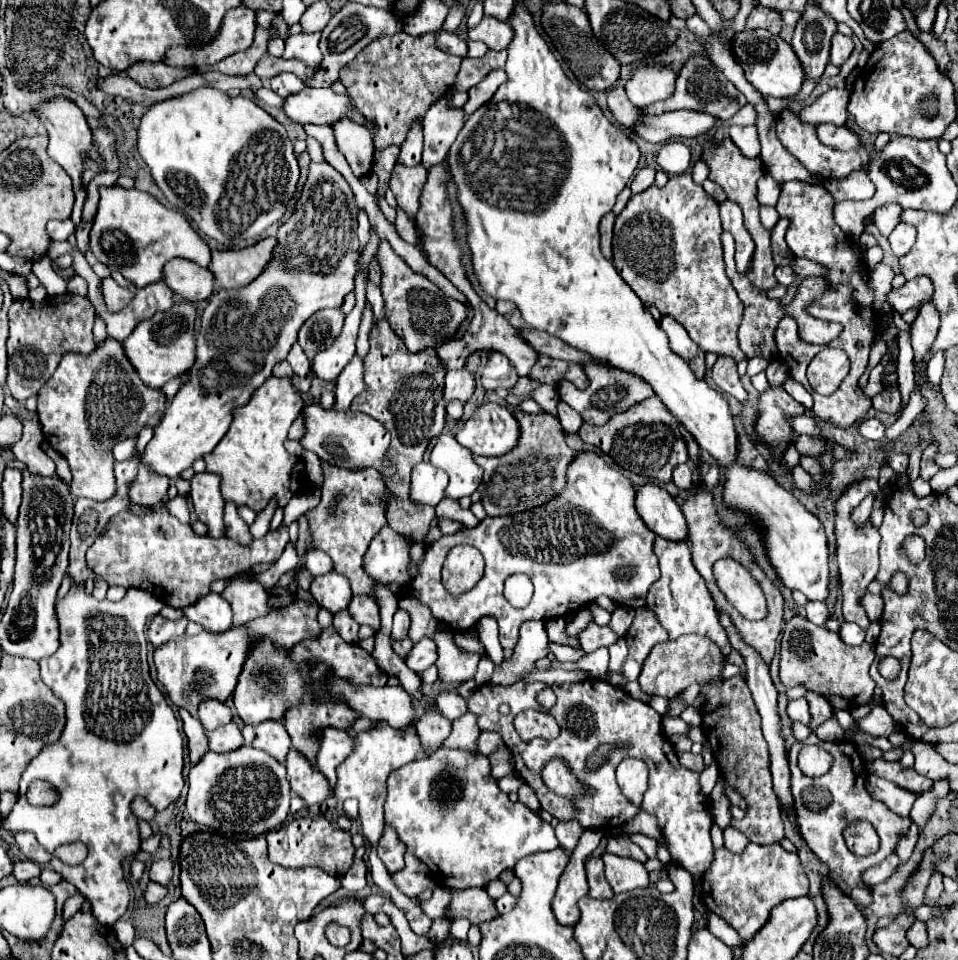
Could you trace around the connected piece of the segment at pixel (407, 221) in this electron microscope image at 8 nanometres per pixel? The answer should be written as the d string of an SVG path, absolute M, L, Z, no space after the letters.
M398 206L396 207L397 217L395 220L395 227L400 237L409 244L416 244L417 234L414 222L410 217Z

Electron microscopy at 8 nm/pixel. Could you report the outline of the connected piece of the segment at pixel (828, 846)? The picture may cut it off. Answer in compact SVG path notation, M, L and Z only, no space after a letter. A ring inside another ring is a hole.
M813 733L807 737L805 743L823 747L825 751L829 751L833 755L835 763L833 763L829 773L825 773L821 777L807 777L797 767L797 753L801 749L801 743L793 743L791 749L789 749L791 793L793 793L793 803L795 803L795 811L797 811L797 823L799 823L799 829L801 829L801 837L811 847L811 851L837 877L841 877L851 887L851 897L865 907L865 905L871 903L871 895L869 895L869 889L861 883L861 873L867 867L881 863L889 855L887 851L895 853L901 835L905 835L909 831L912 821L911 819L903 819L899 815L893 815L893 811L889 811L883 803L879 803L877 799L873 799L869 795L867 779L865 779L865 767L863 767L865 763L861 759L859 751L855 747L851 747L851 743L823 743ZM845 819L869 819L869 823L875 827L875 831L881 839L881 847L875 855L857 857L847 849L845 839L843 839L843 831L847 827Z

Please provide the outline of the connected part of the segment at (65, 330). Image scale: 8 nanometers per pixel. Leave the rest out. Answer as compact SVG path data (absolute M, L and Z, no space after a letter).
M57 295L45 297L41 303L33 303L29 299L19 299L9 309L9 339L7 339L7 387L17 401L25 401L39 393L39 389L47 383L47 379L55 373L63 353L85 353L89 355L95 349L93 341L93 321L95 309L87 297L75 295Z

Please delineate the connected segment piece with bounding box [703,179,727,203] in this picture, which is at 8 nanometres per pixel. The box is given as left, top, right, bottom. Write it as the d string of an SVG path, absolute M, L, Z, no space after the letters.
M707 179L707 181L703 183L703 189L705 189L705 191L707 191L707 195L709 195L709 197L713 197L717 203L723 203L723 201L727 199L725 191L723 191L715 181L711 181L711 179Z

